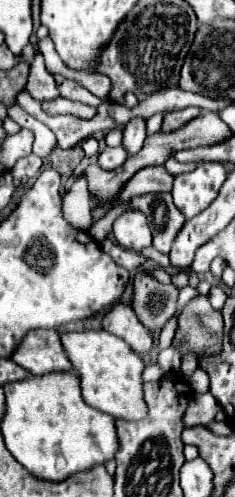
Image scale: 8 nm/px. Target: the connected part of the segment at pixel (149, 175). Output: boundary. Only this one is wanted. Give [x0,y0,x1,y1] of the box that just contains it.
[115,165,173,205]

